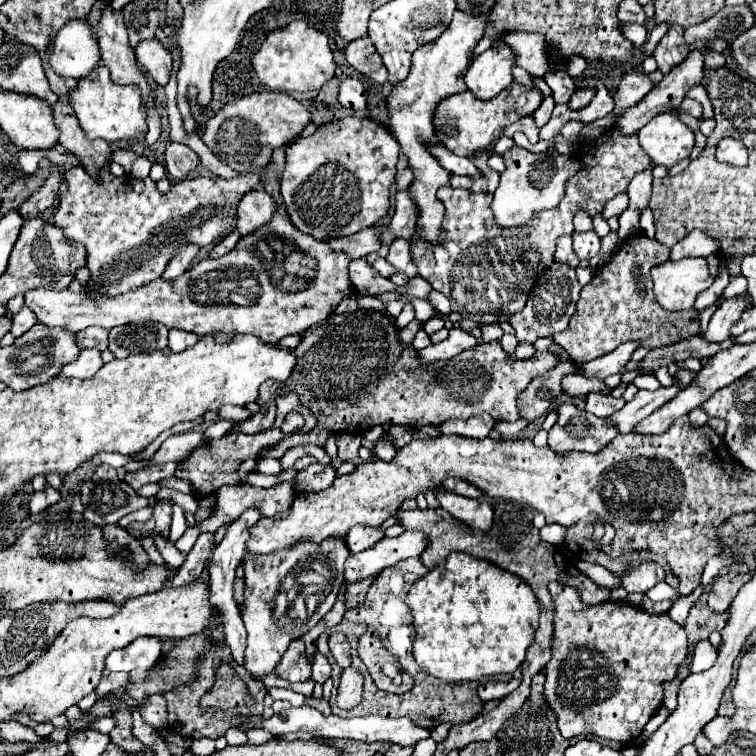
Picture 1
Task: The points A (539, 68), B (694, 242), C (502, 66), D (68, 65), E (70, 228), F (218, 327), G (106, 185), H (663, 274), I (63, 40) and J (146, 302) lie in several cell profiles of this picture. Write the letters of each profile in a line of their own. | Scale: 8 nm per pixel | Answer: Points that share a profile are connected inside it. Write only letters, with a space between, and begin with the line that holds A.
A
B
C
D I
E G
F J
H

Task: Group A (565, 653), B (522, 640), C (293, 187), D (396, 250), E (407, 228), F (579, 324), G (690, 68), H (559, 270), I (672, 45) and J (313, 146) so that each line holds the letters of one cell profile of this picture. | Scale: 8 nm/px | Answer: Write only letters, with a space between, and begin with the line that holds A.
A
B
C J
D
E
F
G
H
I

